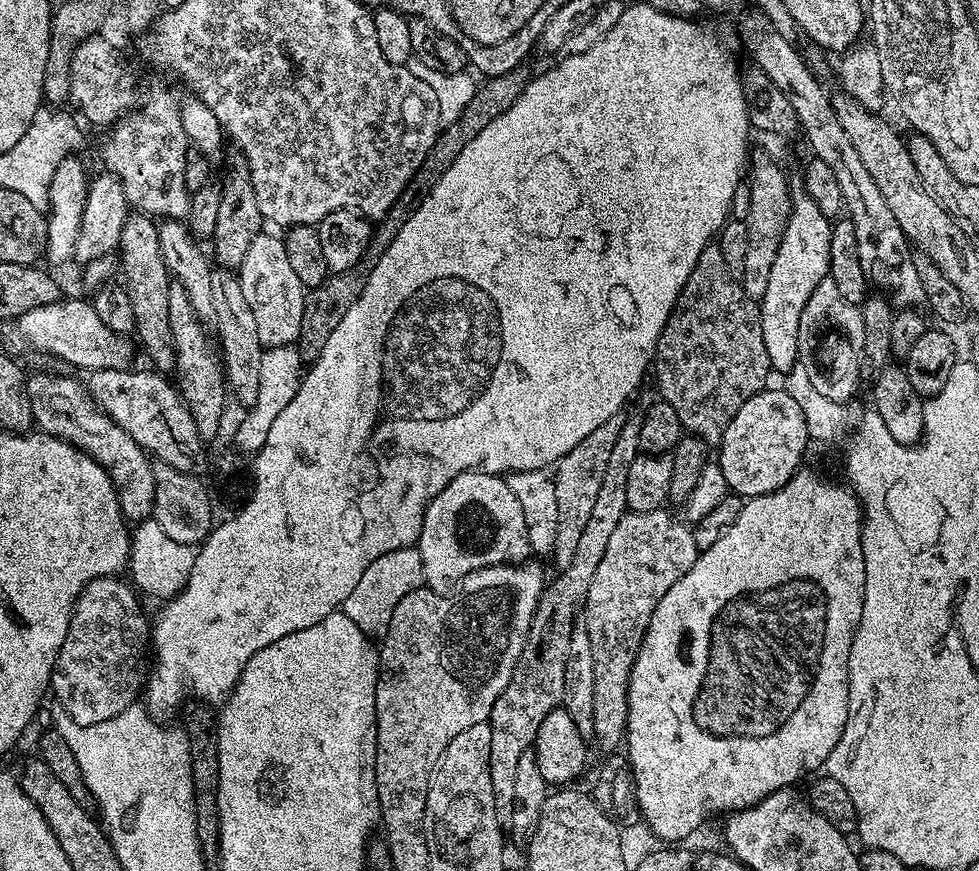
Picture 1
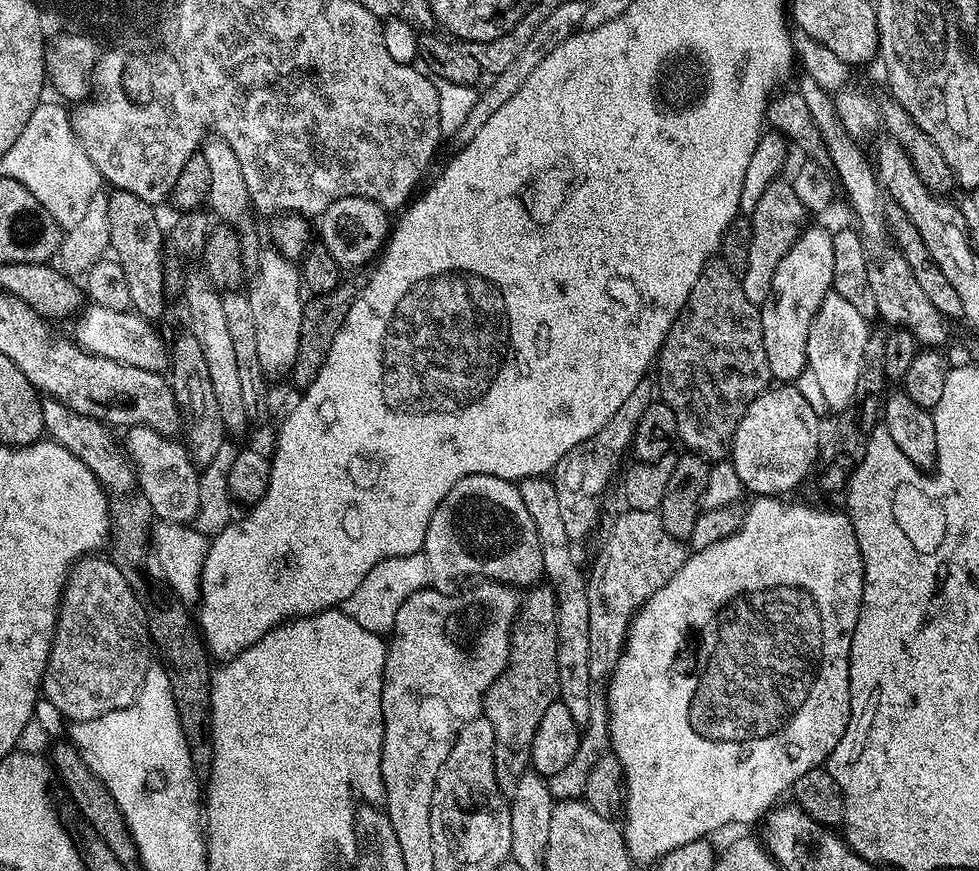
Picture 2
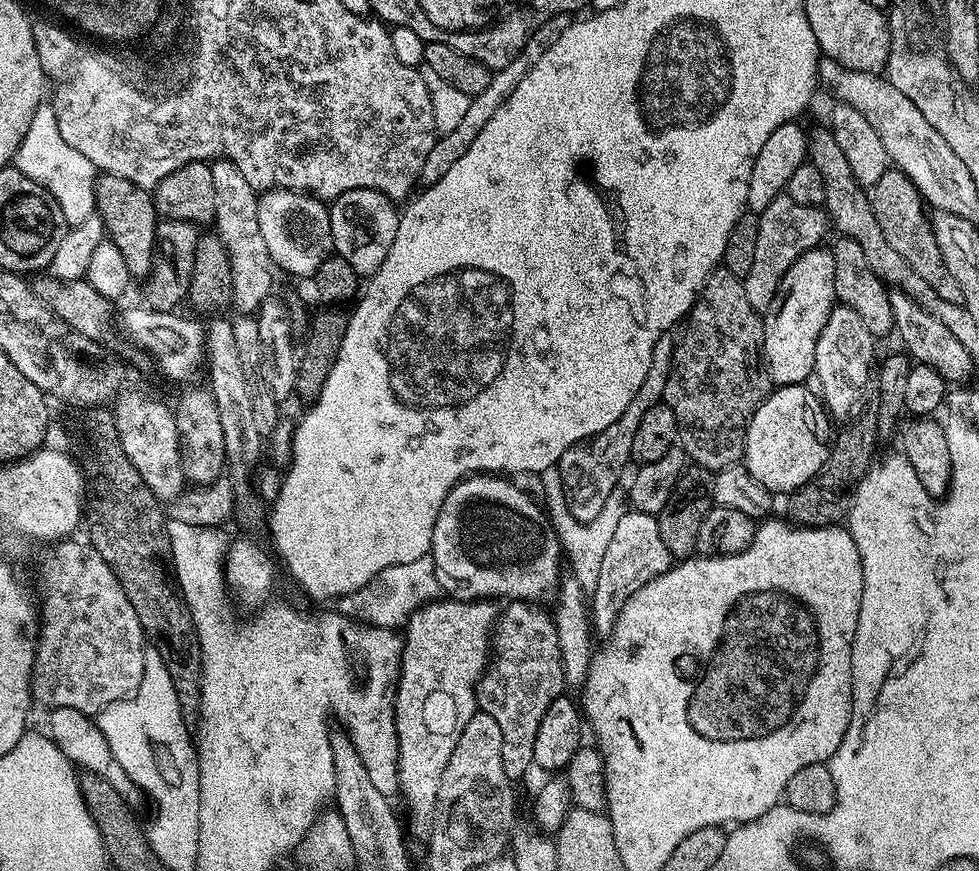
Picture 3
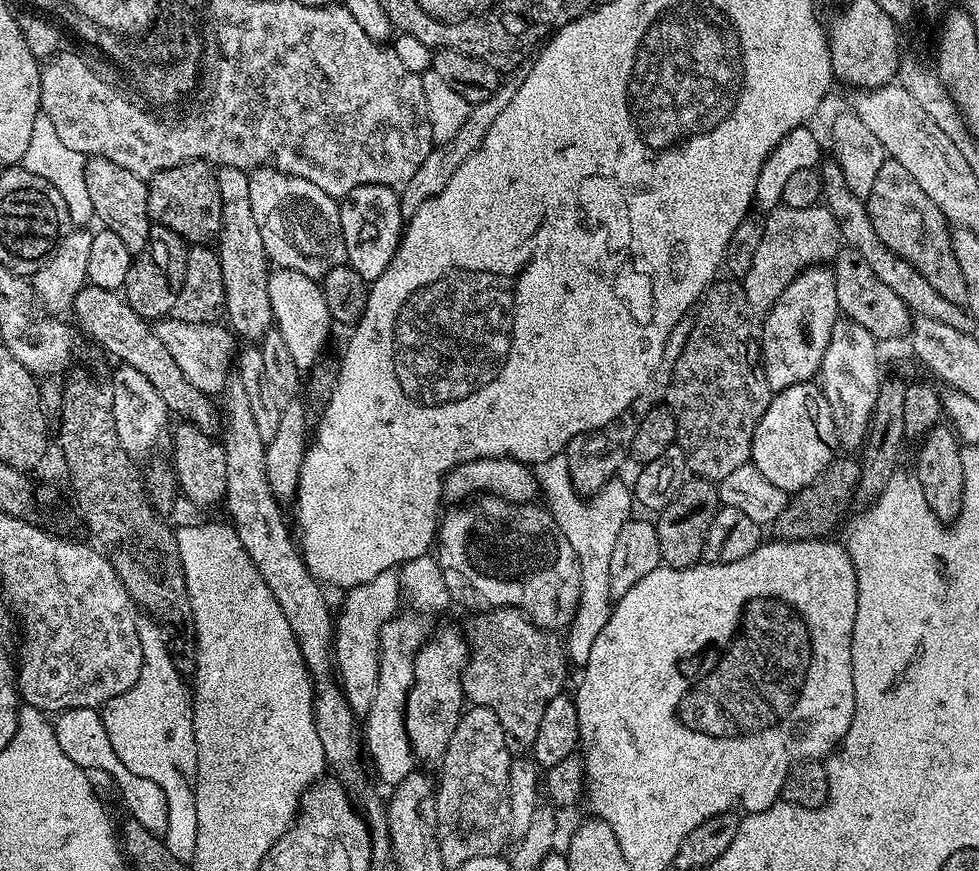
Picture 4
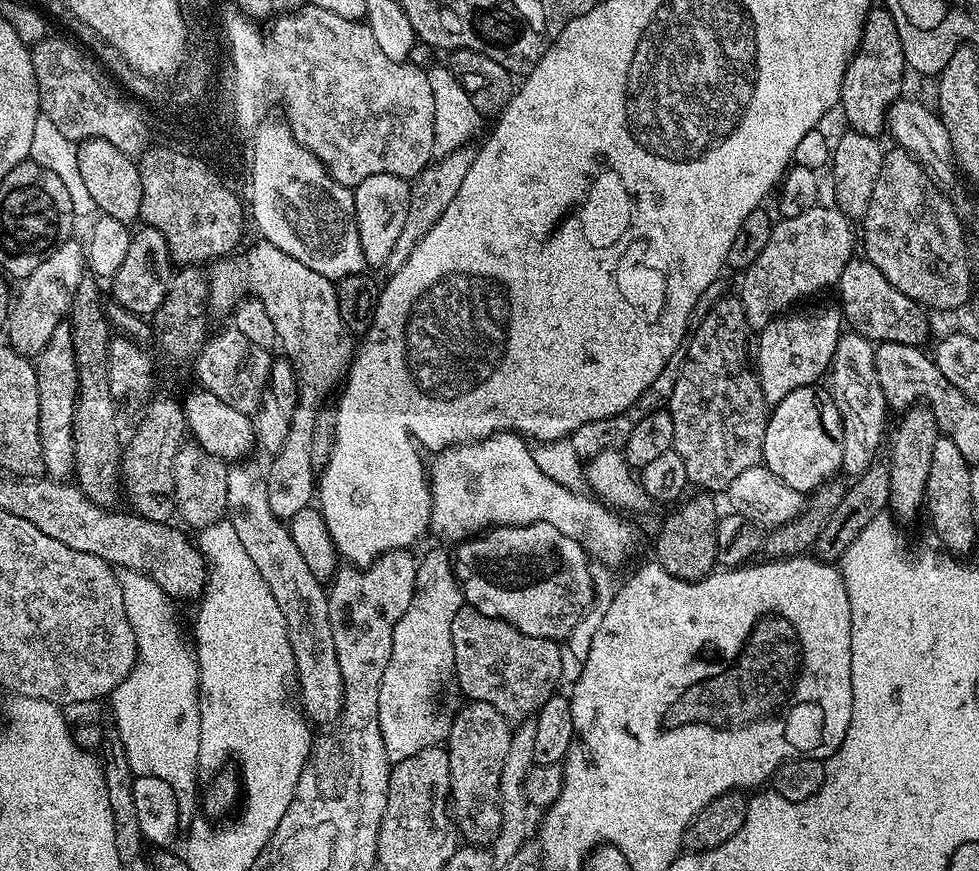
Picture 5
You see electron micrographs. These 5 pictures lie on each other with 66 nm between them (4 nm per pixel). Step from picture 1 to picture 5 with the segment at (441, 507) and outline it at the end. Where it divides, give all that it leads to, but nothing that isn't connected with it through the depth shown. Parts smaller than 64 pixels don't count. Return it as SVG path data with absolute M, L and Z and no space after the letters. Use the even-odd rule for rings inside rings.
M546 522L533 524L503 524L455 545L456 580L464 594L464 603L487 616L514 625L522 634L534 638L563 641L589 608L593 607L592 567L584 547L574 538L566 538L562 530L554 530Z

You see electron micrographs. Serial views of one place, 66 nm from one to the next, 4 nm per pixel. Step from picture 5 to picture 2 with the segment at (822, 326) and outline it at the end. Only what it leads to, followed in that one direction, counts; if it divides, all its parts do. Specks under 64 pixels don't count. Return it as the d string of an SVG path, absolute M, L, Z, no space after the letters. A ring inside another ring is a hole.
M805 227L800 237L786 250L786 258L774 270L772 294L760 308L762 338L766 346L766 362L776 382L794 382L805 375L808 367L806 338L810 336L810 322L822 306L822 298L832 291L834 278L834 242L832 232L824 228Z

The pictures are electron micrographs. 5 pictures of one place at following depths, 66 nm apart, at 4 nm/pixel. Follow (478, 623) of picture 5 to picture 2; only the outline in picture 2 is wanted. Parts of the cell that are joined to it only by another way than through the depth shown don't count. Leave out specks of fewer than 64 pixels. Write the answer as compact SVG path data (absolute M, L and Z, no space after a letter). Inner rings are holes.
M533 586L521 599L520 612L512 623L510 658L504 672L484 694L483 719L494 726L494 778L501 792L510 794L518 778L532 763L534 734L542 714L558 699L558 610L551 587Z

